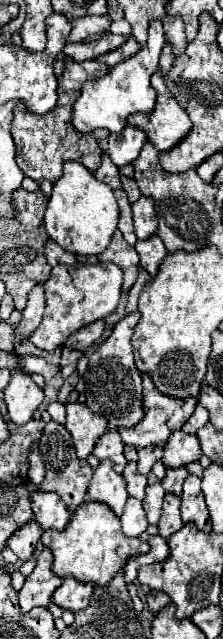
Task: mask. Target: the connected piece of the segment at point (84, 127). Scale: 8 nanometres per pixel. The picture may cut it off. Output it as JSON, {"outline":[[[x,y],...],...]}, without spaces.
{"outline":[[[150,21],[148,25],[148,43],[132,57],[130,61],[118,63],[98,81],[88,81],[82,87],[82,95],[74,103],[72,123],[80,133],[90,133],[98,127],[104,127],[112,133],[120,133],[126,127],[126,119],[132,113],[152,113],[156,105],[156,91],[150,85],[152,73],[158,69],[158,57],[162,53],[166,39],[162,31],[162,21]]]}

